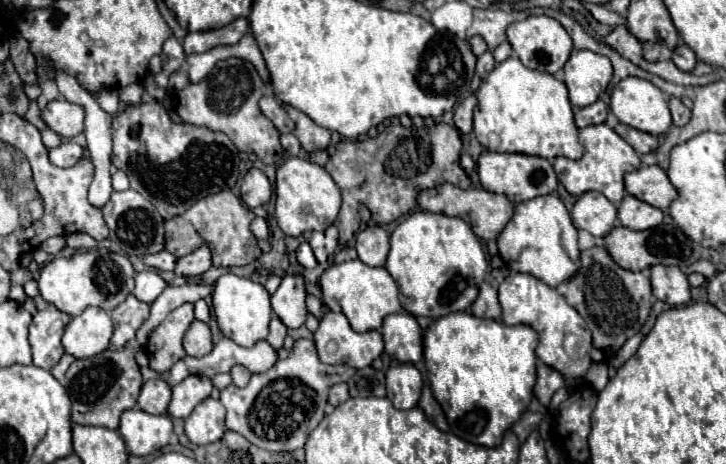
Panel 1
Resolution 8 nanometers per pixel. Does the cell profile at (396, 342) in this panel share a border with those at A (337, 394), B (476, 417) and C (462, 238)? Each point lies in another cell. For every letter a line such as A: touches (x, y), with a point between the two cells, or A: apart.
A: apart
B: touches (423, 344)
C: touches (409, 313)

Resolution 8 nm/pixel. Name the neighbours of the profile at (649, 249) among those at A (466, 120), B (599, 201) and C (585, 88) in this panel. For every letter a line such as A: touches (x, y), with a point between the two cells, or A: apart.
A: apart
B: touches (609, 231)
C: apart

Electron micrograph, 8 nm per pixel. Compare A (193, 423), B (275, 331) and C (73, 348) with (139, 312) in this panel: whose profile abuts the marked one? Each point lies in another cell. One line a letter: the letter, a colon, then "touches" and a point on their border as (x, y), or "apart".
A: apart
B: apart
C: touches (113, 329)

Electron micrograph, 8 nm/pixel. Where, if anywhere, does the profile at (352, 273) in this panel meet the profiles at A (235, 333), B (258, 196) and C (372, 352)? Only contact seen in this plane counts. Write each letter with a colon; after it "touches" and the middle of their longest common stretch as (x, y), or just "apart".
A: apart
B: apart
C: touches (350, 324)

